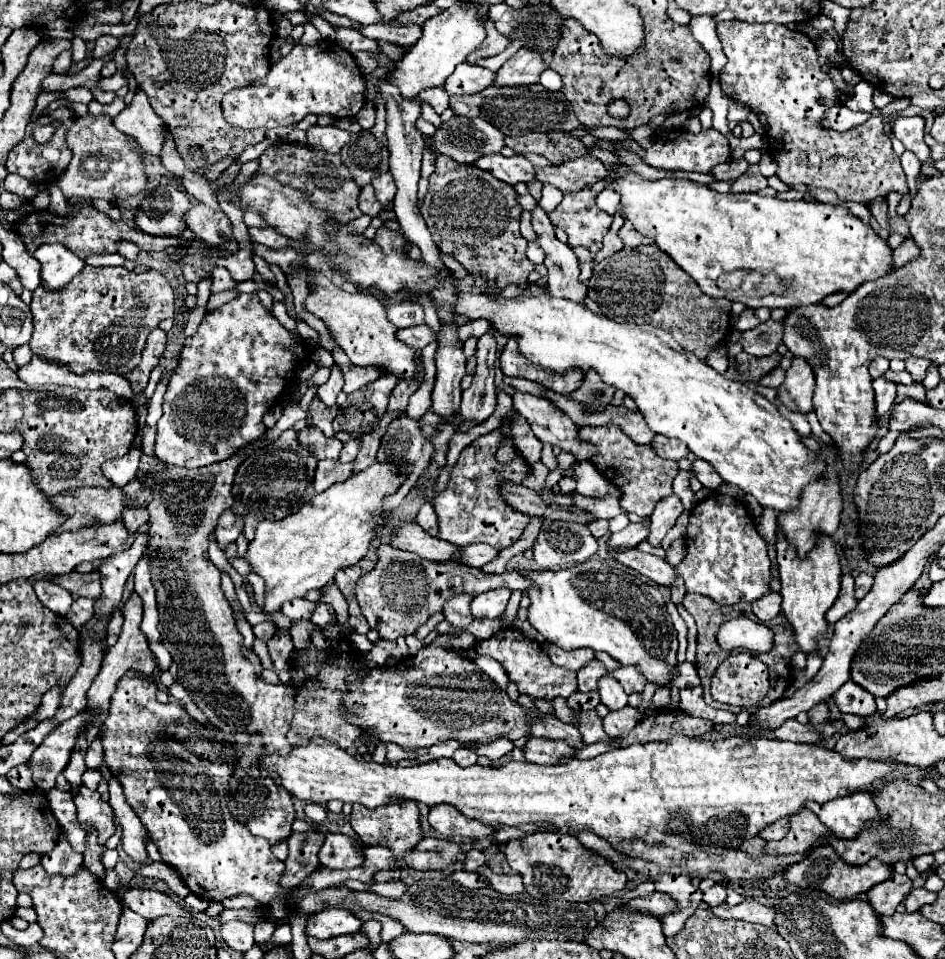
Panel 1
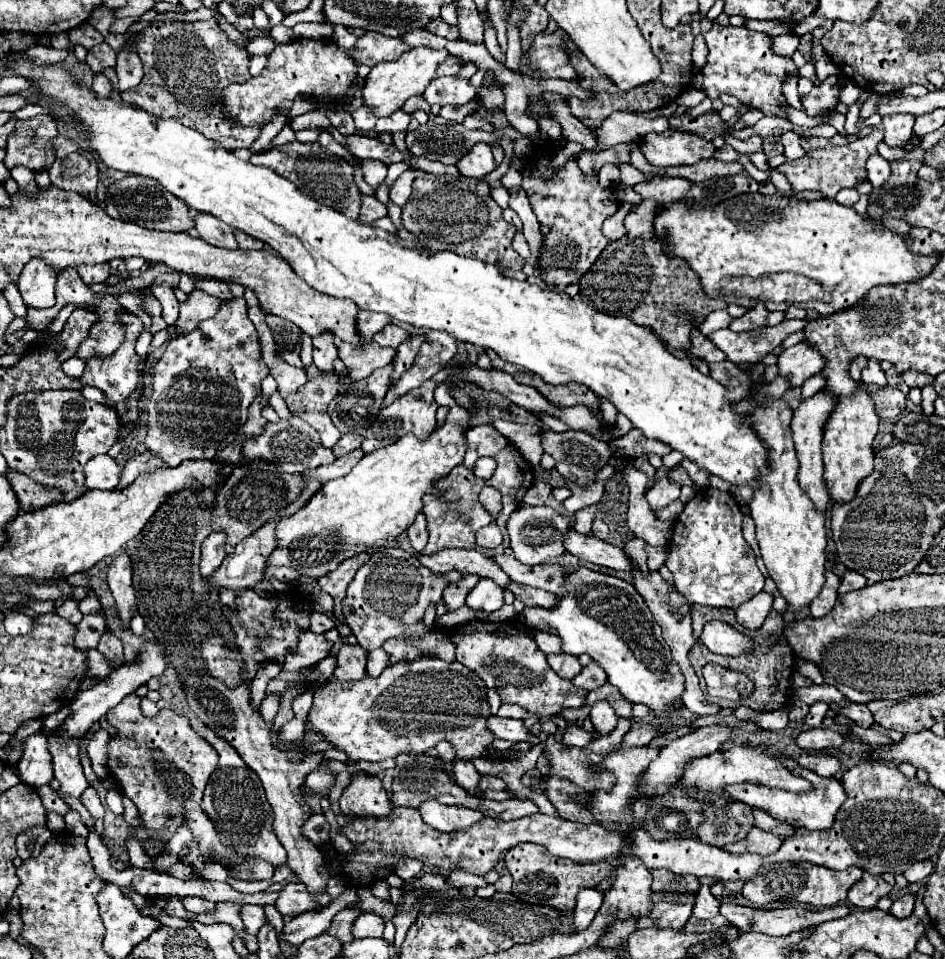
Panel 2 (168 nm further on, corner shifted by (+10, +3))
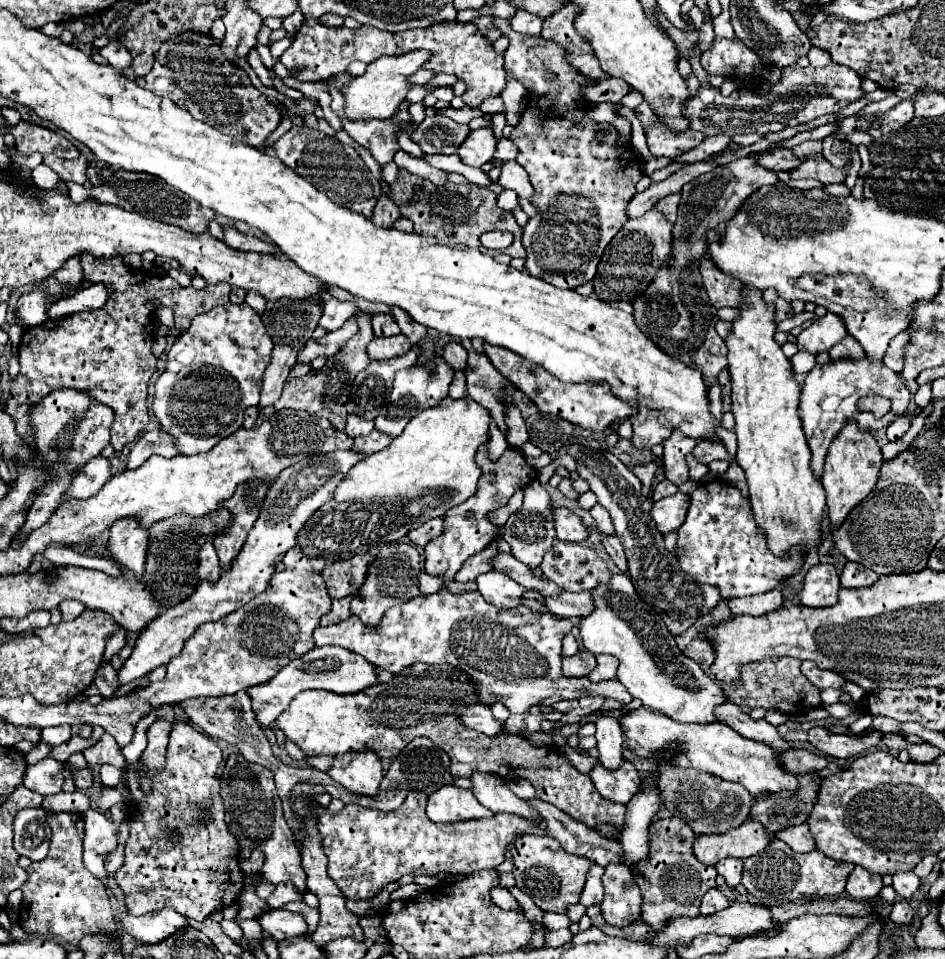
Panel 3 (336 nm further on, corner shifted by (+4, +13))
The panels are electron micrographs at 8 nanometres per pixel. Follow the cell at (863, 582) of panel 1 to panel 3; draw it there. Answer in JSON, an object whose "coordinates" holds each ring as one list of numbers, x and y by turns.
{"coordinates":[[846,562,842,574,840,574,840,584,844,588,868,588,878,582,878,574,872,572,870,568,856,564,856,562]]}

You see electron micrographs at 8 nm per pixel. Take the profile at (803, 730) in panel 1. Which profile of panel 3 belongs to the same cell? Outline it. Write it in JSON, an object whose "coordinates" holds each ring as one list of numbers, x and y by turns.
{"coordinates":[[814,726,808,730,808,742,818,748,822,754,832,756,832,758,854,758,860,756,864,752,868,752,870,748,876,748,880,738,884,734,882,732,870,732,870,734,862,734,862,736,846,736,846,734,832,734,822,726]]}

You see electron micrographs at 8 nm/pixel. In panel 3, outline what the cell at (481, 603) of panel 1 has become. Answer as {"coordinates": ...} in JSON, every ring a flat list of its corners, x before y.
{"coordinates":[[490,570,476,580,478,592,484,596,486,602,494,604,496,608,516,608,522,604,524,588,520,588,514,580,510,580,504,572]]}

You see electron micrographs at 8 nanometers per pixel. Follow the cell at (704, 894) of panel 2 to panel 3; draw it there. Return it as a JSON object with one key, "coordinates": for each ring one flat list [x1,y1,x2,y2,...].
{"coordinates":[[712,888,712,890,708,890,708,892,704,894,704,898,702,898,700,914,702,914,702,916,710,916,710,914,716,914,716,912,728,908,728,906,730,906,730,902,726,900,726,896,724,896,720,890]]}

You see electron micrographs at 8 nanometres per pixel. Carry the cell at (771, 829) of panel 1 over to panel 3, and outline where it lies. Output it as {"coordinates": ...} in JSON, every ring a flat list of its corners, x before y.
{"coordinates":[[800,824,800,826,786,828,784,832,778,832,776,838,780,838,782,842,786,842,794,852,800,852,800,854,816,850,816,844,814,844,814,838,810,834,808,824]]}

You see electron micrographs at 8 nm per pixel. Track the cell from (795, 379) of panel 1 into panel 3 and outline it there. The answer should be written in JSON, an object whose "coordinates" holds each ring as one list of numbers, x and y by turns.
{"coordinates":[[826,312,826,316,816,318,802,334,798,336,798,350,806,350,812,354,828,352,838,340,848,334,844,320,834,312]]}

